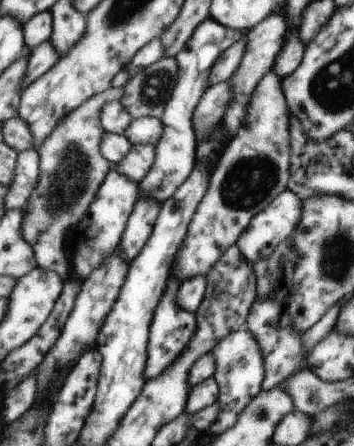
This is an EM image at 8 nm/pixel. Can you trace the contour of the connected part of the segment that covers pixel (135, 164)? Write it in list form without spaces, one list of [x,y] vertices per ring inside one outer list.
[[[138,143],[117,165],[117,169],[134,182],[142,182],[156,158],[155,145]]]

